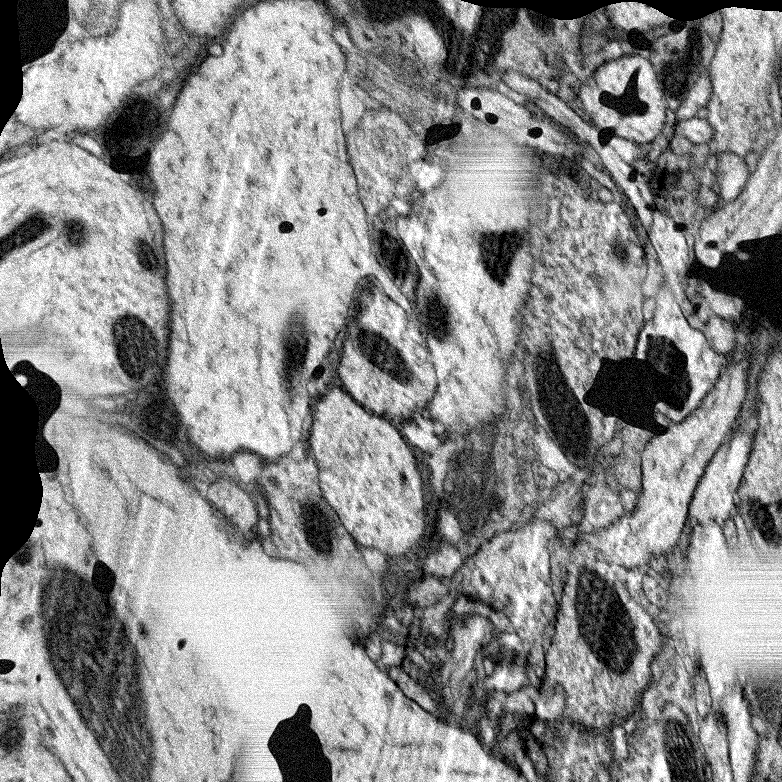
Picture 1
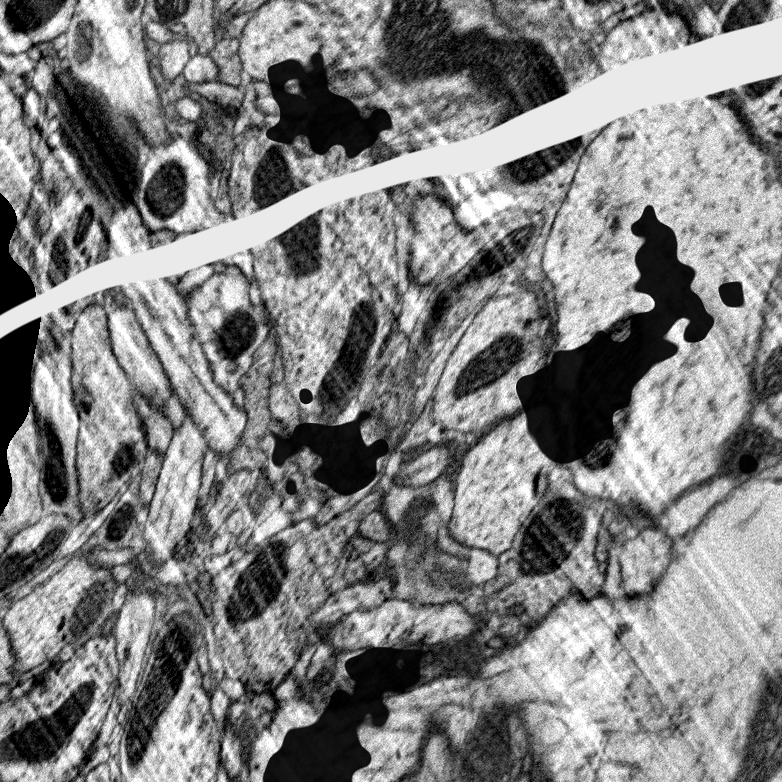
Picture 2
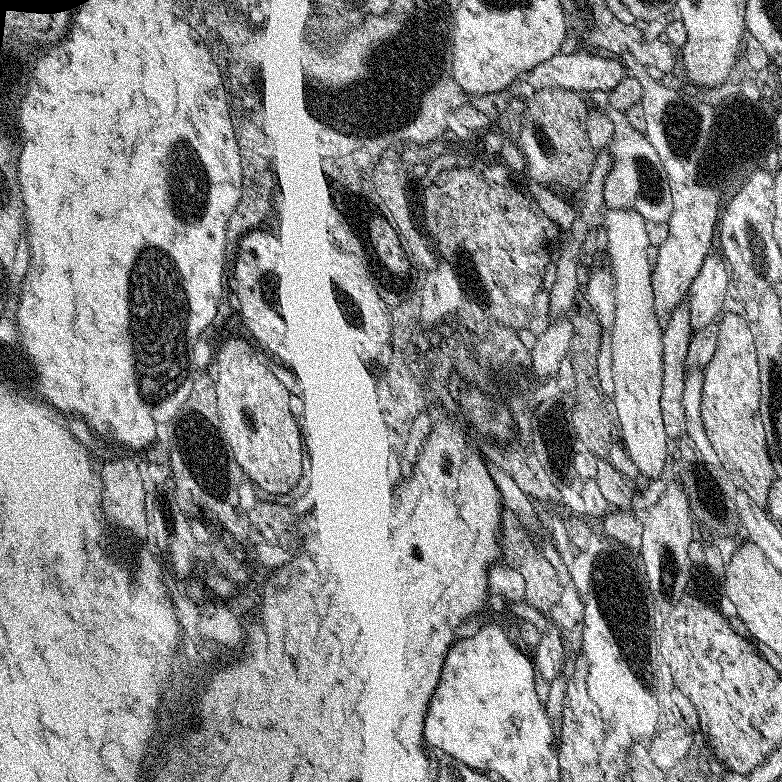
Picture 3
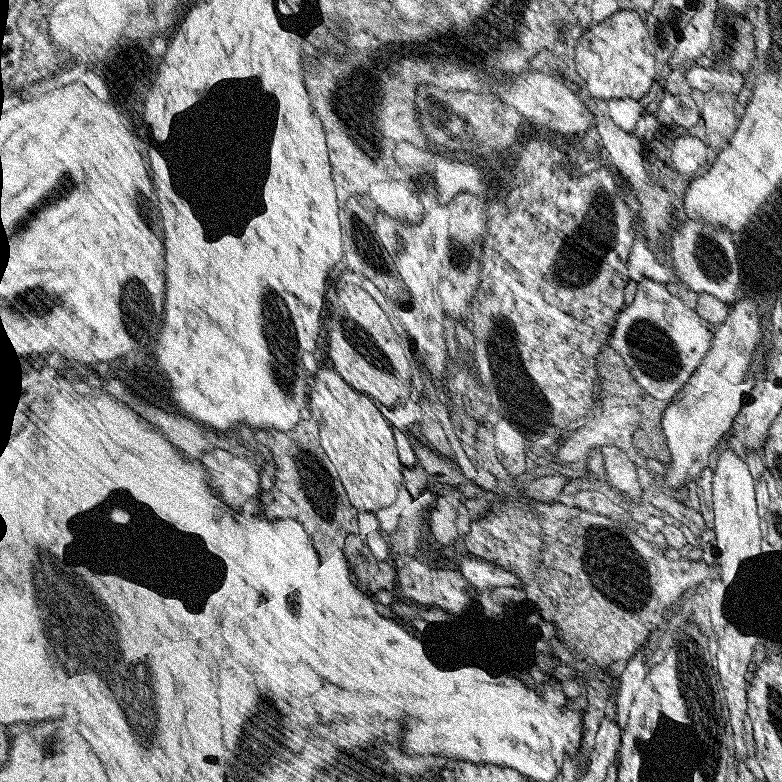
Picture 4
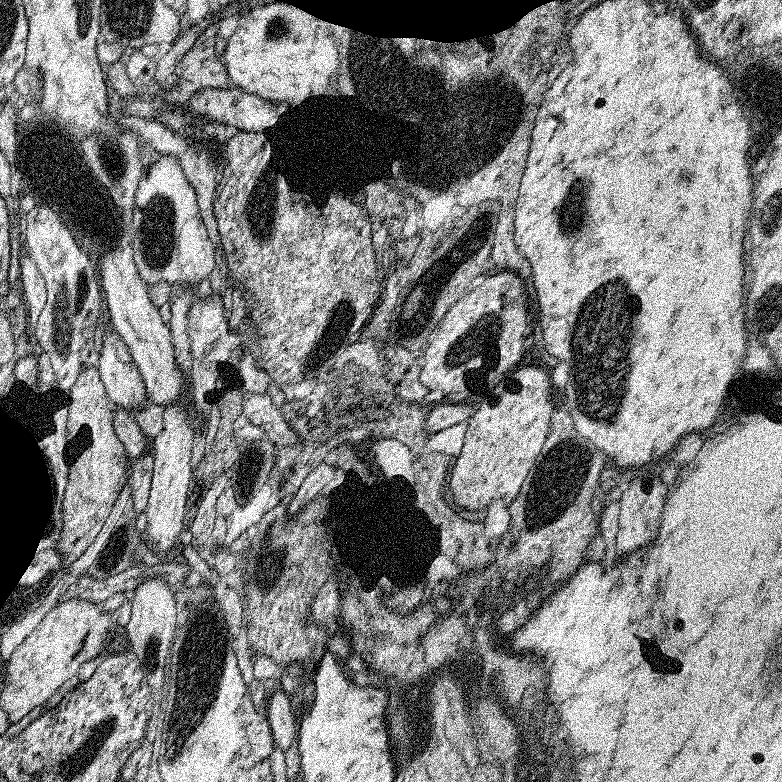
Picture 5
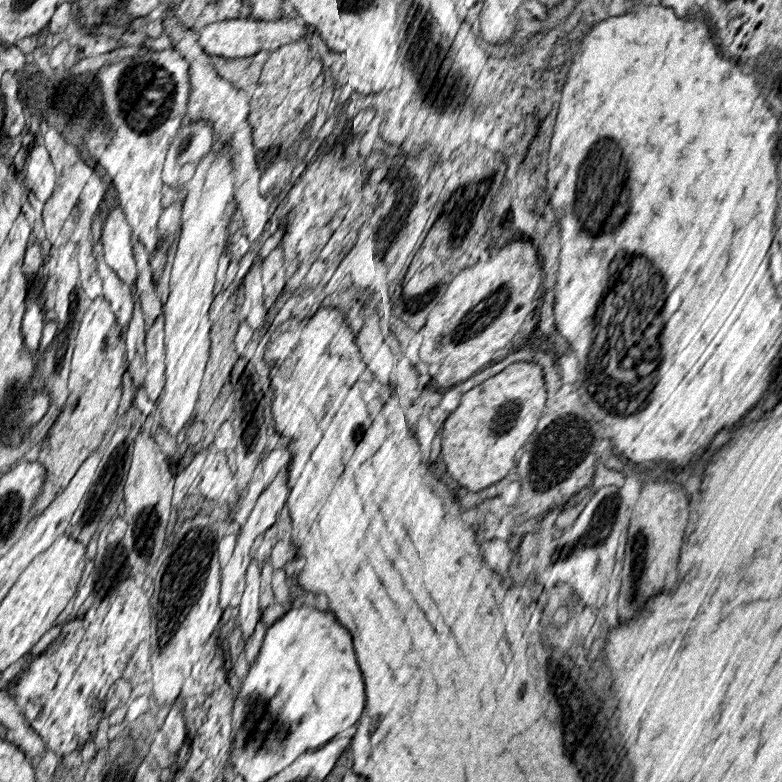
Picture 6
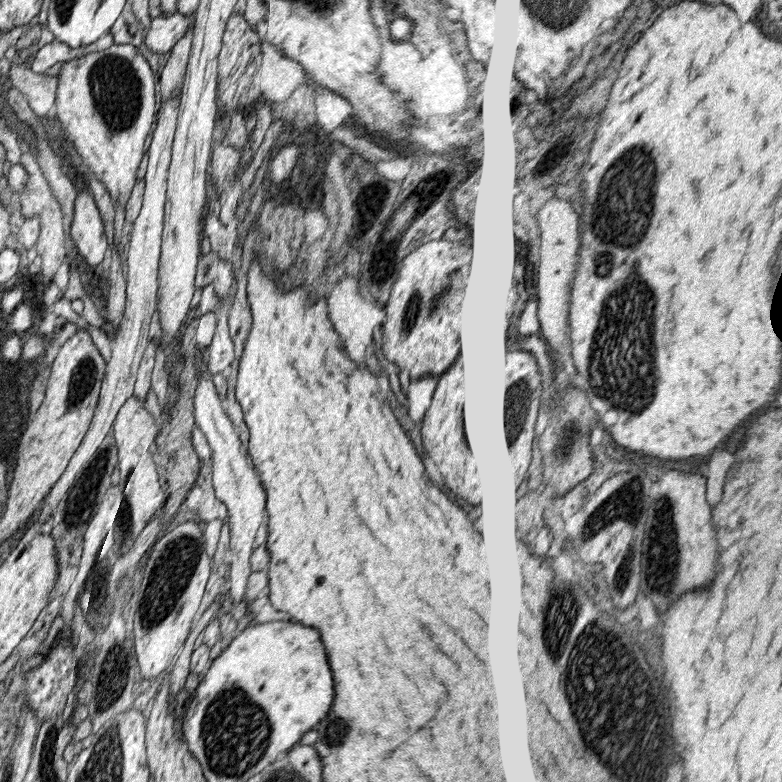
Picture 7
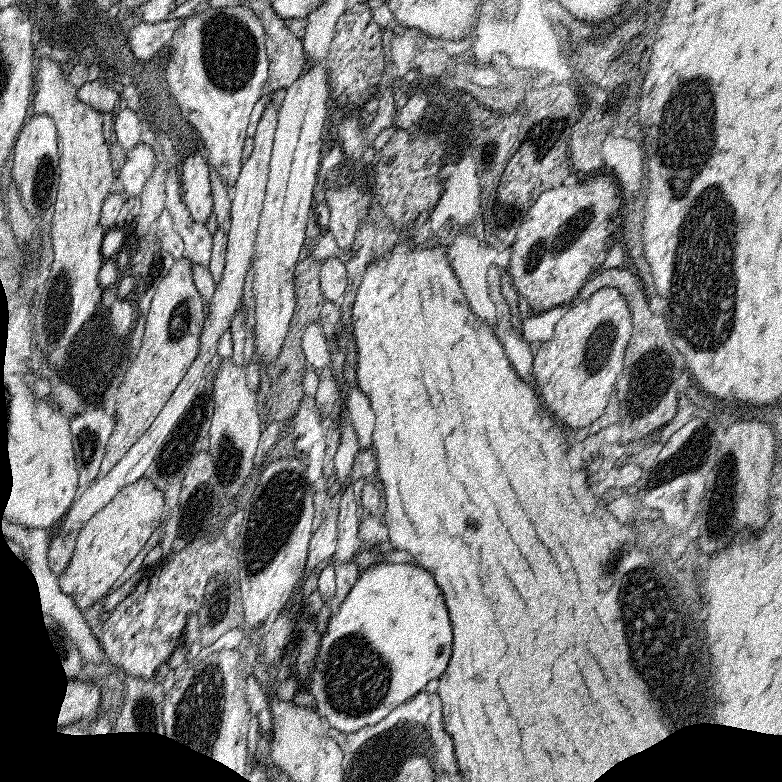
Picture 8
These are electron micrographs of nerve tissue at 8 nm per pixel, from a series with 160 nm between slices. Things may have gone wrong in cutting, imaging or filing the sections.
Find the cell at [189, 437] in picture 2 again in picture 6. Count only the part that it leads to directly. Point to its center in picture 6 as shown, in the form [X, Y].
[206, 211]

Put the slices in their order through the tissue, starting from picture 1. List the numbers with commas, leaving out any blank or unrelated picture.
1, 4, 2, 5, 3, 6, 8, 7

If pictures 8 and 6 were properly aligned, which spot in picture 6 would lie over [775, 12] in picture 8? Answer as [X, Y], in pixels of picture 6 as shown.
[691, 81]

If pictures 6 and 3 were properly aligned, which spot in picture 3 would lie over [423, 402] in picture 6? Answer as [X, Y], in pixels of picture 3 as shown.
[381, 385]

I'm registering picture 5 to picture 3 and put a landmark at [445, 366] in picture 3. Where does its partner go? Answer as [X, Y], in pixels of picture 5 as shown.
[369, 397]

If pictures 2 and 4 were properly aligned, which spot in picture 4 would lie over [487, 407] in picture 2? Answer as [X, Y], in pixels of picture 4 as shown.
[364, 376]

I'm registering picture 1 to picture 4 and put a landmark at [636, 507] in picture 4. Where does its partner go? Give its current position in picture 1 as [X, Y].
[613, 546]

